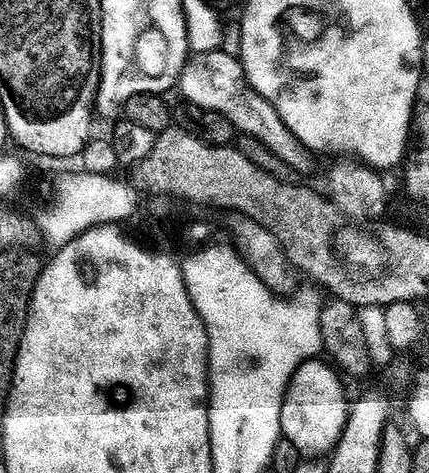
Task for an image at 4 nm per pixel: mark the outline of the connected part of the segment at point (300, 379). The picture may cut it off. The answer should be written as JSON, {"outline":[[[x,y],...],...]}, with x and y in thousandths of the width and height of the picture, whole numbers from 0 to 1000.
{"outline":[[[748,759],[716,763],[674,803],[655,871],[655,911],[667,934],[676,932],[702,958],[720,966],[774,960],[809,903],[818,848],[804,841],[797,791],[774,770],[755,772]]]}

